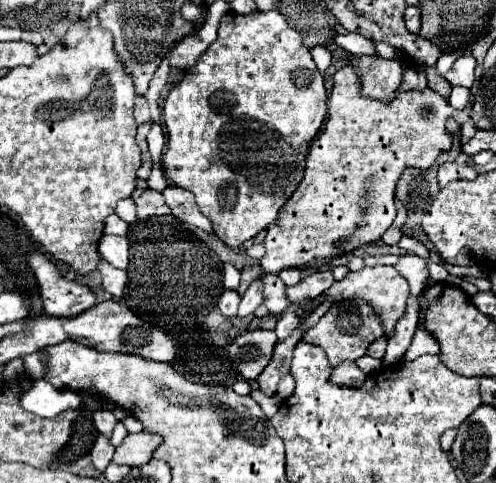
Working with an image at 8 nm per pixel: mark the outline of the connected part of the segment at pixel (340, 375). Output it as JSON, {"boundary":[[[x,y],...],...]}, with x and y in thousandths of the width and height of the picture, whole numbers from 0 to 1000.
{"boundary":[[[716,747],[690,749],[688,758],[679,758],[679,762],[673,762],[671,770],[667,770],[667,787],[663,787],[663,791],[675,795],[675,799],[722,803],[732,797],[738,781],[740,776],[716,758]]]}

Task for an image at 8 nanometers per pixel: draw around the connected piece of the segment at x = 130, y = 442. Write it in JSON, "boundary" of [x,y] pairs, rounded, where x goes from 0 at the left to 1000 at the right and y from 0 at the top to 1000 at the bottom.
{"boundary":[[[260,899],[236,928],[232,928],[232,944],[228,957],[232,961],[248,961],[248,965],[288,965],[292,957],[304,952],[304,936],[325,919],[325,907],[317,907],[313,899]]]}

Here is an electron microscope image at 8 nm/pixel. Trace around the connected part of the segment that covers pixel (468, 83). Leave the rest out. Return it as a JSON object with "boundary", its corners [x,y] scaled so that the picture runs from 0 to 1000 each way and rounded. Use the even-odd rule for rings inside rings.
{"boundary":[[[938,112],[929,120],[917,124],[917,133],[909,137],[909,145],[897,153],[897,161],[913,174],[913,178],[938,178],[950,182],[954,166],[958,166],[958,120],[950,112]]]}

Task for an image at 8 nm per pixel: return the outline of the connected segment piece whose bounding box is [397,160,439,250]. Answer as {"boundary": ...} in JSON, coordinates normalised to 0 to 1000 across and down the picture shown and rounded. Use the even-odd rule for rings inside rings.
{"boundary":[[[877,331],[877,340],[861,352],[849,348],[821,348],[808,364],[808,377],[800,385],[800,410],[817,422],[821,431],[821,460],[808,472],[813,484],[825,484],[841,497],[849,497],[861,513],[877,518],[869,501],[857,501],[853,489],[853,472],[849,472],[849,447],[853,439],[869,427],[873,410],[885,398],[885,381],[881,381],[881,344],[885,331]]]}

